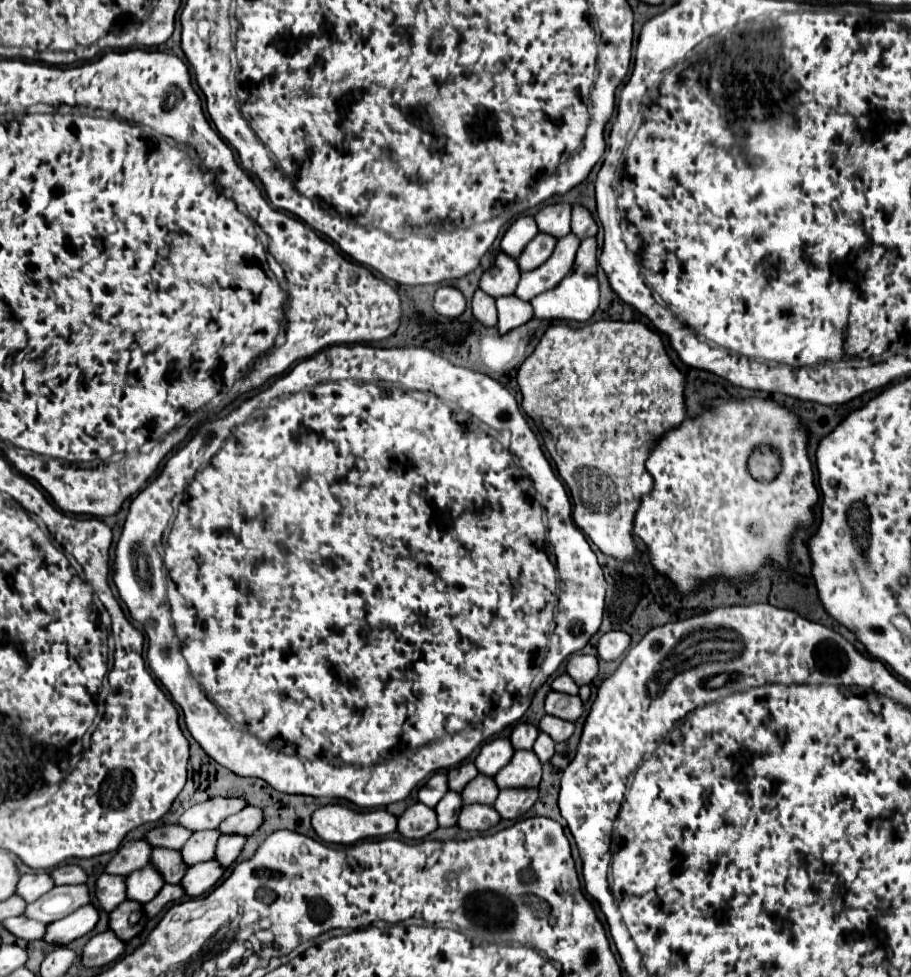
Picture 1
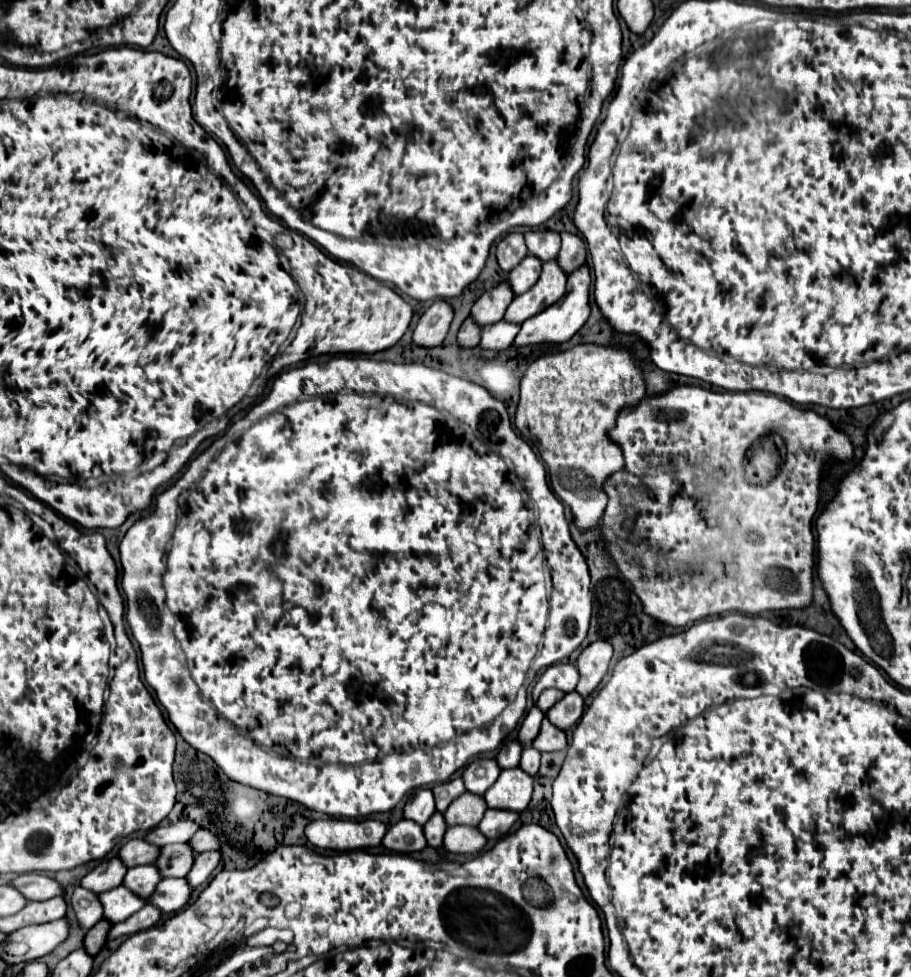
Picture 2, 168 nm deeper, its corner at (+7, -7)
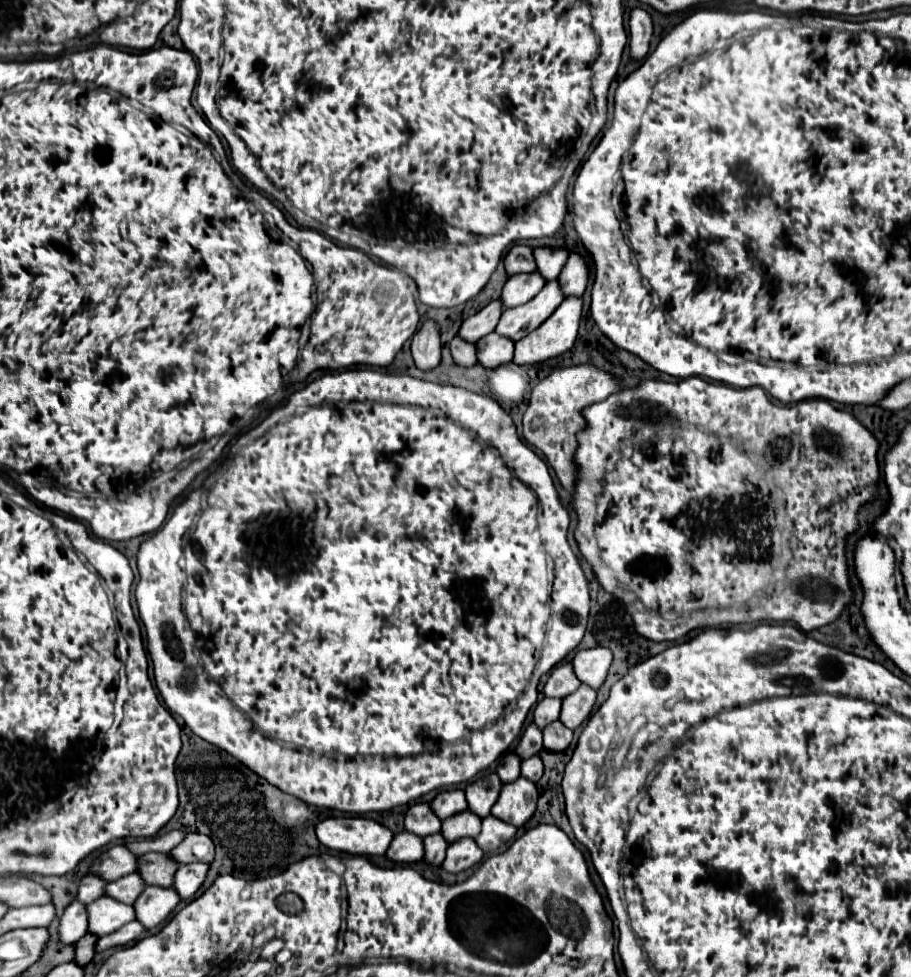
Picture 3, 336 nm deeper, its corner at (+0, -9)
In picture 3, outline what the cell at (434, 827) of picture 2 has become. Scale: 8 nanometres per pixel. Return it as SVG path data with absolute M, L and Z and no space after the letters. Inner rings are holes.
M440 832L432 834L432 836L426 836L424 838L424 850L426 850L424 860L430 862L430 864L440 866L444 862L444 858L446 858L446 848L448 848L448 842Z

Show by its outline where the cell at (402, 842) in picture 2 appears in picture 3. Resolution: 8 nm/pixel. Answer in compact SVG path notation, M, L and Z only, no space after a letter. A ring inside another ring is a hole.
M400 832L394 836L386 856L394 862L418 862L424 858L424 842L412 832Z

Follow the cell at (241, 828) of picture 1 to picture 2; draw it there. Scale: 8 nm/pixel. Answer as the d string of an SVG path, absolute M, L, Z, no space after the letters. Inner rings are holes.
M197 830L195 834L193 834L193 838L191 838L191 842L187 842L187 844L191 844L191 850L195 852L195 854L199 854L199 852L207 852L207 850L217 850L219 848L219 844L217 844L217 838L209 832L209 830Z

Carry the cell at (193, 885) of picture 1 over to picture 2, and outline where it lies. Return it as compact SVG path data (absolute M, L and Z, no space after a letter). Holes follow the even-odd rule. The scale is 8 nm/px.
M163 878L155 888L155 894L151 894L151 898L147 898L145 902L159 906L161 914L171 914L185 908L189 894L191 888L185 878Z

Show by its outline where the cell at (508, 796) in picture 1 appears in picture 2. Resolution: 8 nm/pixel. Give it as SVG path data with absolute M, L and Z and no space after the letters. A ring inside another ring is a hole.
M487 810L477 828L483 832L485 838L503 838L517 822L517 818L519 814L509 810Z

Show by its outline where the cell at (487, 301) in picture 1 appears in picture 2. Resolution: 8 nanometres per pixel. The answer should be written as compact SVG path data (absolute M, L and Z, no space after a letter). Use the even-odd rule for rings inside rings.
M467 318L459 328L457 344L461 348L475 348L479 344L479 334L481 334L481 328L471 318Z

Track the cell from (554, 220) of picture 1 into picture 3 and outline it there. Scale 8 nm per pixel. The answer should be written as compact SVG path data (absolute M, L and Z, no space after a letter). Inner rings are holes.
M548 246L534 248L534 258L536 258L536 264L538 264L538 272L546 280L558 278L560 270L564 268L564 264L568 260L568 254L570 252L566 248L548 248Z

